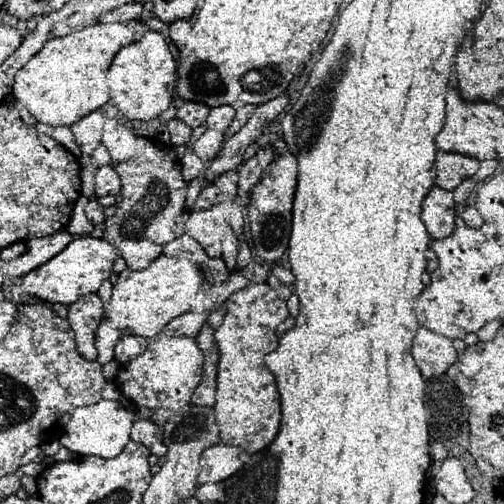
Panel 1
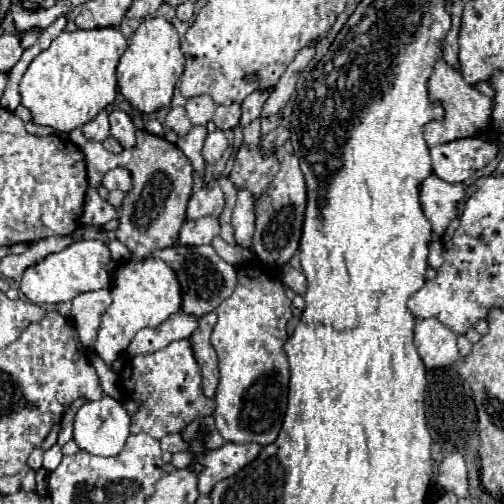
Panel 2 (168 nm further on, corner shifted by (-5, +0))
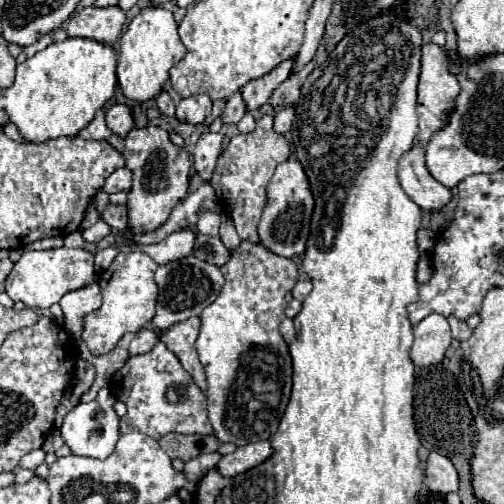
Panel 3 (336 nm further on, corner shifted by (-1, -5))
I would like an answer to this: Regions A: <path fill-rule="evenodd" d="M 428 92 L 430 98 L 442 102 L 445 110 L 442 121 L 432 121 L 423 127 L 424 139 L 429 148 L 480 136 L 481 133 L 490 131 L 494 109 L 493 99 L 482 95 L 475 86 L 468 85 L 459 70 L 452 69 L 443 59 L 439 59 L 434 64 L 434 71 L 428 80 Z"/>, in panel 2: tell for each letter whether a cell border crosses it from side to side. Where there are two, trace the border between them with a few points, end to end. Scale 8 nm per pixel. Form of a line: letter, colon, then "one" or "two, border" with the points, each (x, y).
A: one

